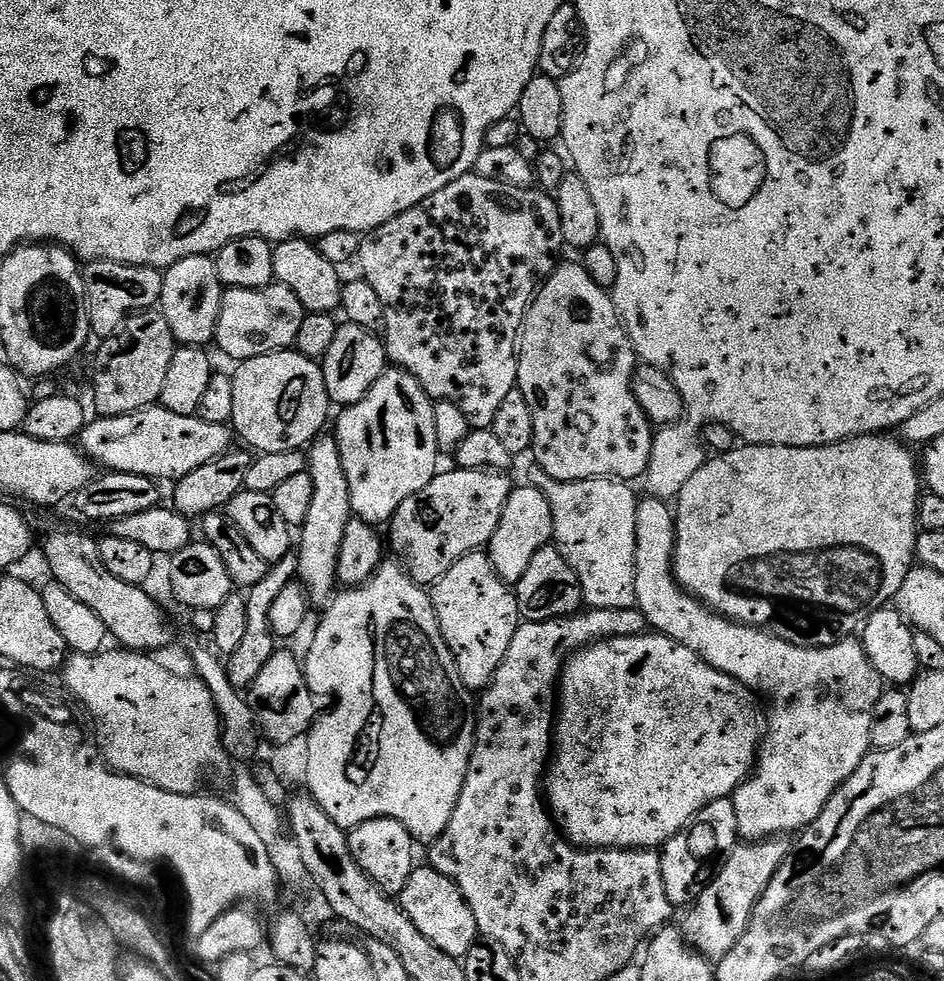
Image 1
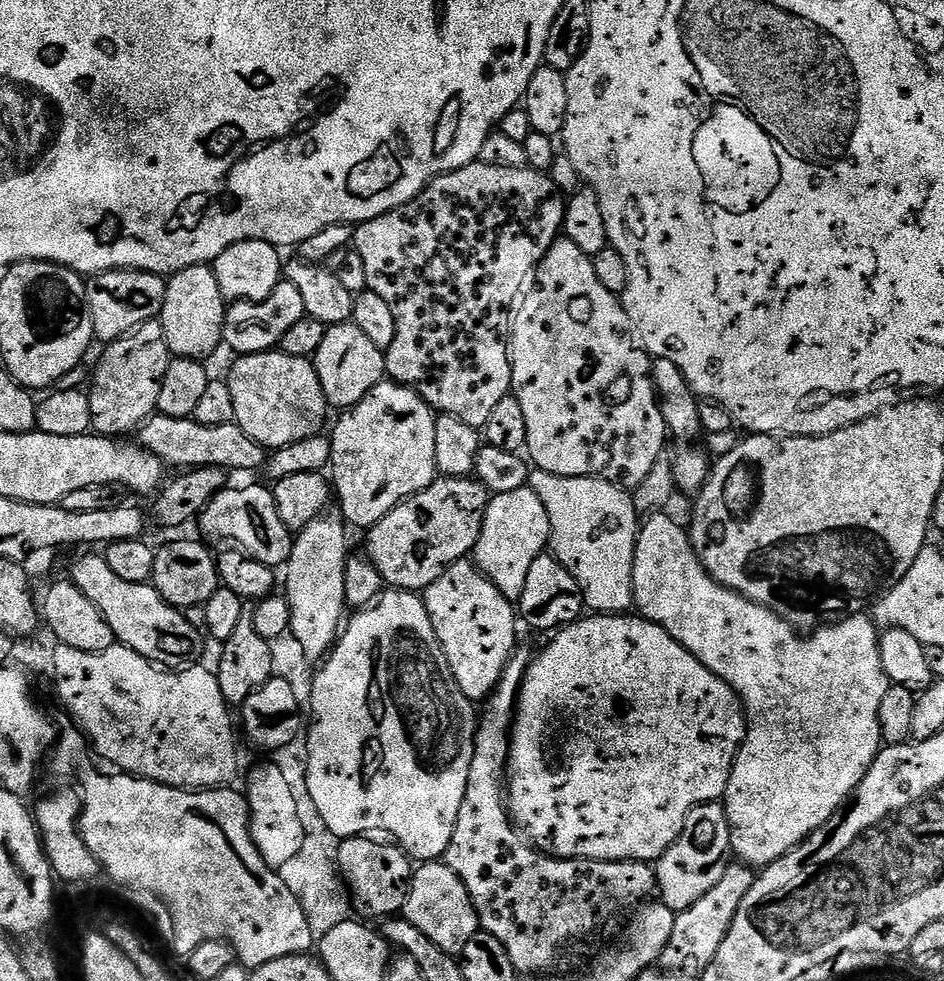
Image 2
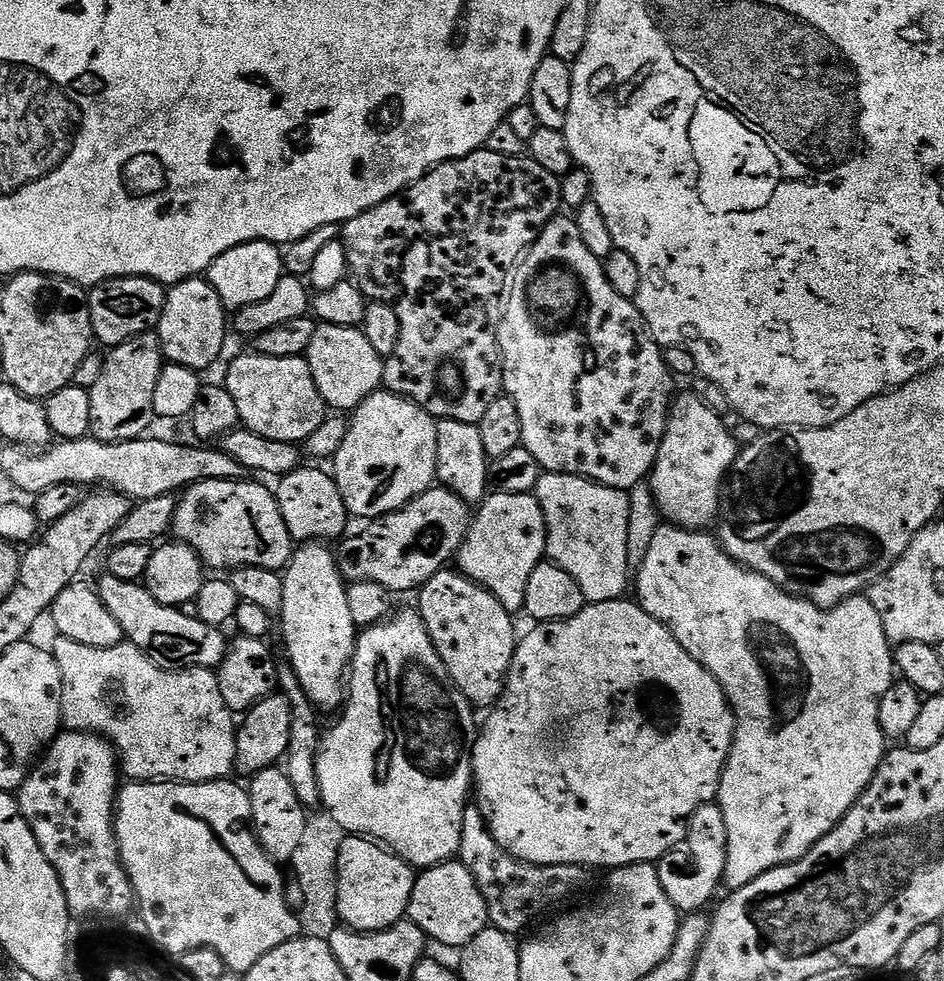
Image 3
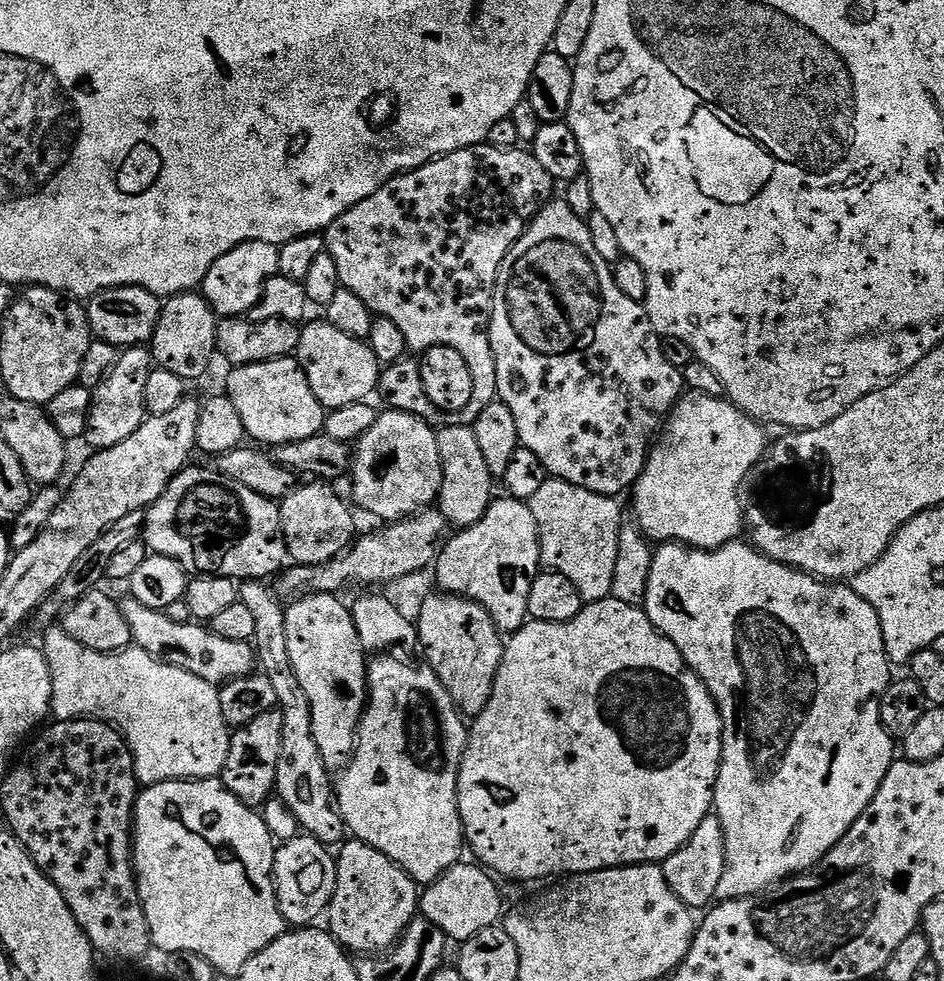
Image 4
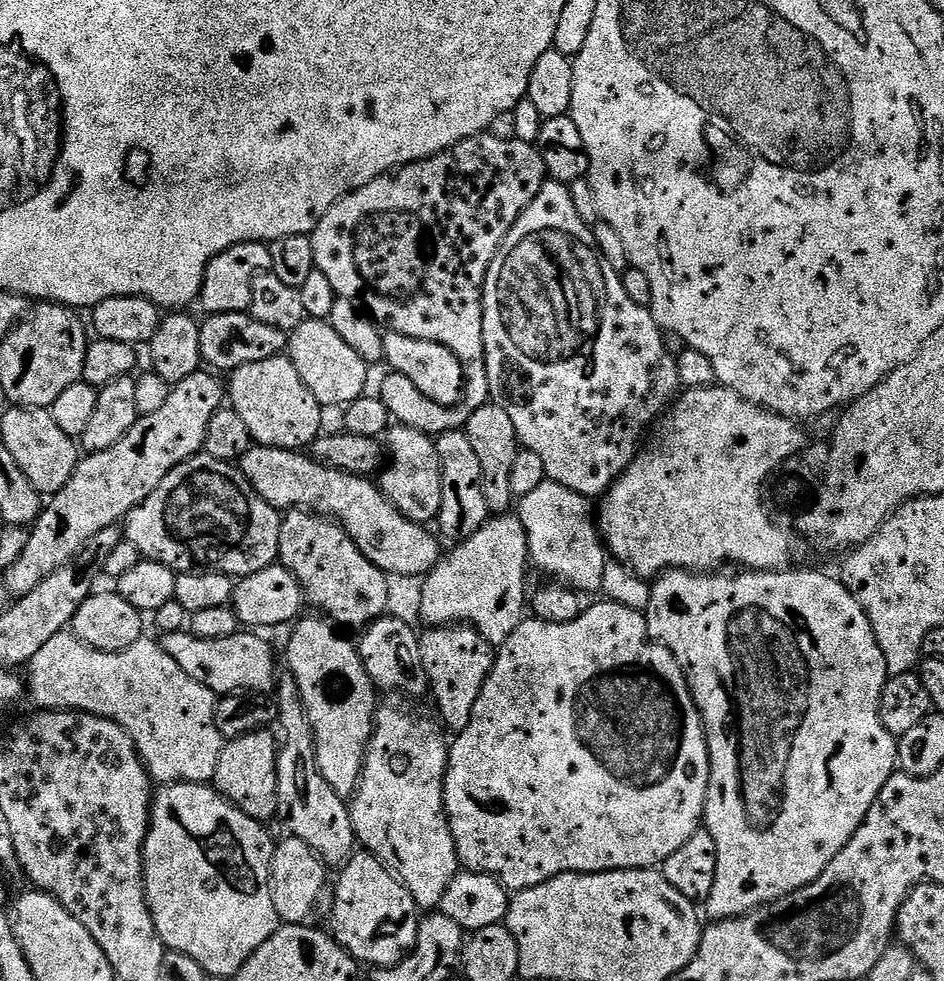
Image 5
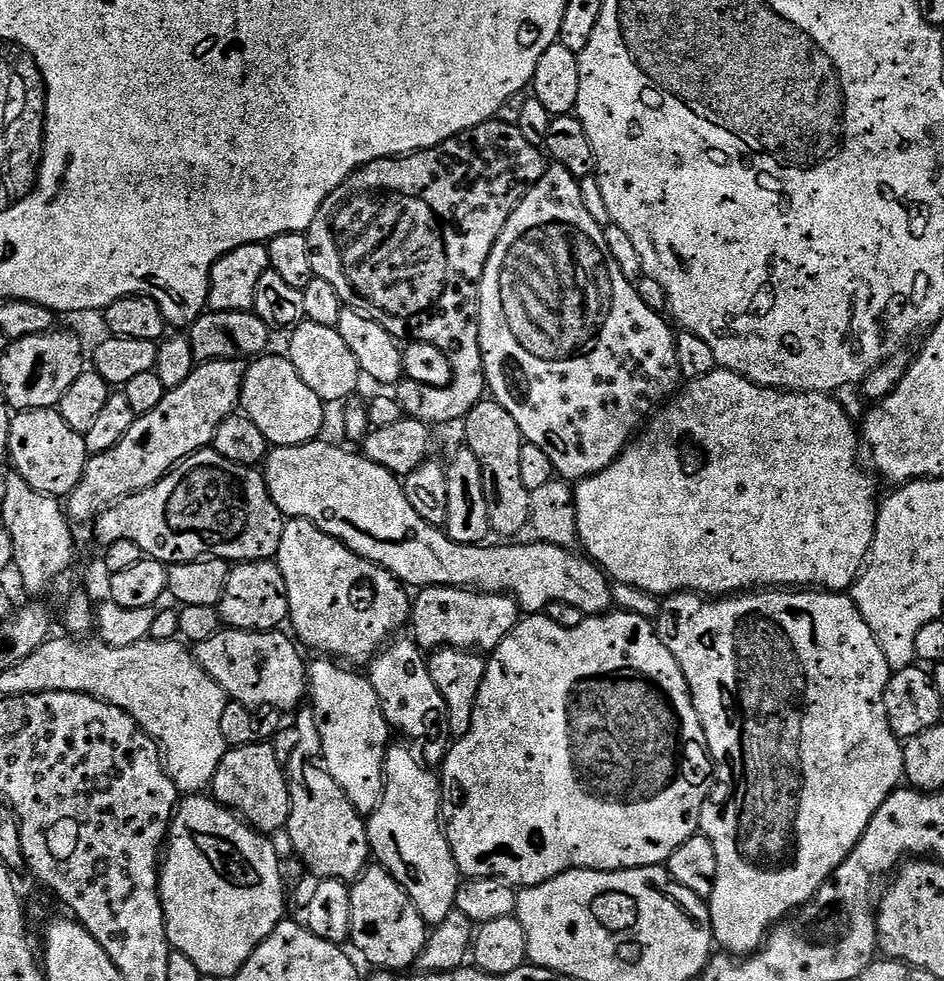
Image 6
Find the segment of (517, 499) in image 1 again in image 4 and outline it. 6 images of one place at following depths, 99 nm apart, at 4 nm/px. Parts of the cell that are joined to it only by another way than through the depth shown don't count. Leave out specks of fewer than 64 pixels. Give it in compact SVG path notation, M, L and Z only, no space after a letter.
M511 498L493 499L478 523L469 528L457 531L456 537L439 549L434 561L436 568L436 584L441 593L465 596L467 600L478 602L494 618L501 633L511 634L529 619L528 603L530 602L530 586L534 578L542 571L540 563L540 539L538 538L538 522L534 522L534 514L527 502Z

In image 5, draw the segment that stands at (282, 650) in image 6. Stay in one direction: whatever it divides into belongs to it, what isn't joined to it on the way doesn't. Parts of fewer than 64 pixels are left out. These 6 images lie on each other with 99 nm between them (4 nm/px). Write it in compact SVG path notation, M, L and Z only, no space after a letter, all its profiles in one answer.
M183 630L167 633L162 643L166 654L194 678L202 682L211 692L236 694L243 690L248 694L268 694L273 691L277 679L276 656L272 648L263 640L263 635L252 630L241 630L226 638L198 638L191 631Z

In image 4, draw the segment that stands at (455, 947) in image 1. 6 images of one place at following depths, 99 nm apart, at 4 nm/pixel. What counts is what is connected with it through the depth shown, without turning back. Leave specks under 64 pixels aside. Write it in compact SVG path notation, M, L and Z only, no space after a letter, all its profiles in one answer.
M461 862L446 870L446 874L423 889L420 898L419 915L434 922L452 942L463 942L482 930L497 927L506 912L497 881L479 863L471 863Z

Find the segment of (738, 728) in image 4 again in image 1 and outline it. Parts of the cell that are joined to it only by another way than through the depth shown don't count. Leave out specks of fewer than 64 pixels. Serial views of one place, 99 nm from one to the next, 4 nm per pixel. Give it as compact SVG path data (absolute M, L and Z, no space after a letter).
M644 498L637 503L636 513L638 514L638 522L636 523L636 577L634 578L634 590L636 591L636 607L639 608L644 616L647 627L655 630L659 635L669 636L674 642L678 642L682 646L694 650L707 664L714 666L714 670L718 670L727 676L733 676L740 684L745 684L747 688L751 688L753 693L759 694L761 697L764 695L768 699L766 731L763 733L760 741L756 766L752 769L752 775L730 797L734 806L734 818L738 818L739 839L744 842L771 840L779 837L781 834L788 834L784 832L793 831L792 833L795 833L797 830L807 828L809 824L814 822L814 818L818 818L818 814L822 814L826 802L830 802L830 798L839 790L842 782L846 782L850 778L850 774L854 774L854 770L858 770L858 766L862 766L862 762L868 757L869 751L872 748L870 718L874 714L874 706L878 706L878 698L886 690L885 680L878 674L878 670L874 670L874 666L866 654L863 643L859 639L849 638L838 642L834 646L826 646L825 648L803 648L802 646L794 646L790 642L772 635L771 632L764 628L754 628L750 624L740 624L737 620L727 620L720 613L713 612L712 609L707 608L702 601L691 596L678 583L676 574L672 570L672 555L676 549L676 517L673 509L663 500Z

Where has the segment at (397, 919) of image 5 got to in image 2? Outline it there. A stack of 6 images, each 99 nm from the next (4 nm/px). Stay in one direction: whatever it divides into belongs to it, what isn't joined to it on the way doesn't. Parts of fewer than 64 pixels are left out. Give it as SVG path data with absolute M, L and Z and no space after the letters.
M368 834L343 837L336 850L335 862L351 907L356 907L361 917L392 918L403 913L408 887L412 885L414 864L403 848L392 842L379 844L376 840L379 839Z

